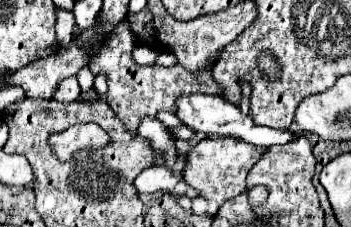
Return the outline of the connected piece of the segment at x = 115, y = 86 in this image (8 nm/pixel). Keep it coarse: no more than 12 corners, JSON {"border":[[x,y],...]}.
{"border":[[128,18],[88,48],[132,136],[186,94],[220,94],[212,72],[140,66]]}

